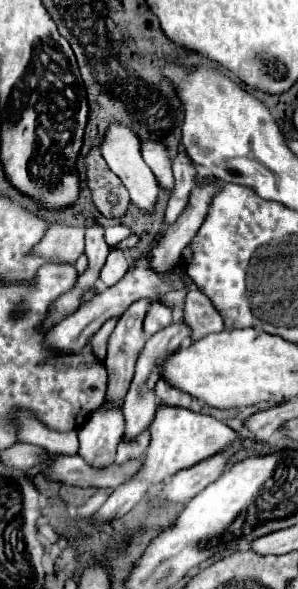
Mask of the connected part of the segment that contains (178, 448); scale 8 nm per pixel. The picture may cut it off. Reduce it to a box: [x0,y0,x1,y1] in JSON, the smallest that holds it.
[94,404,238,522]

